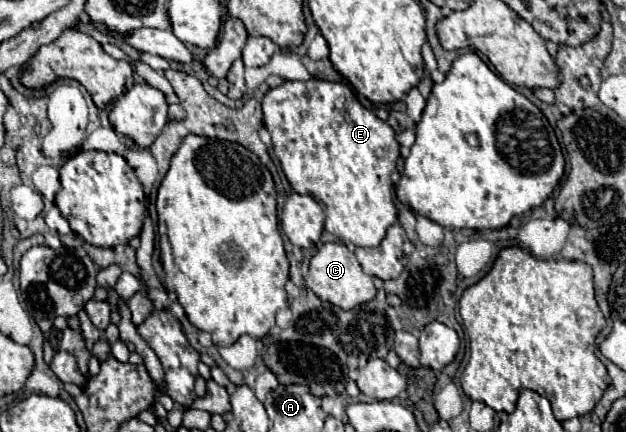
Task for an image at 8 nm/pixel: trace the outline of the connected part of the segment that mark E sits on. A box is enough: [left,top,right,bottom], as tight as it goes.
[262,79,400,247]

